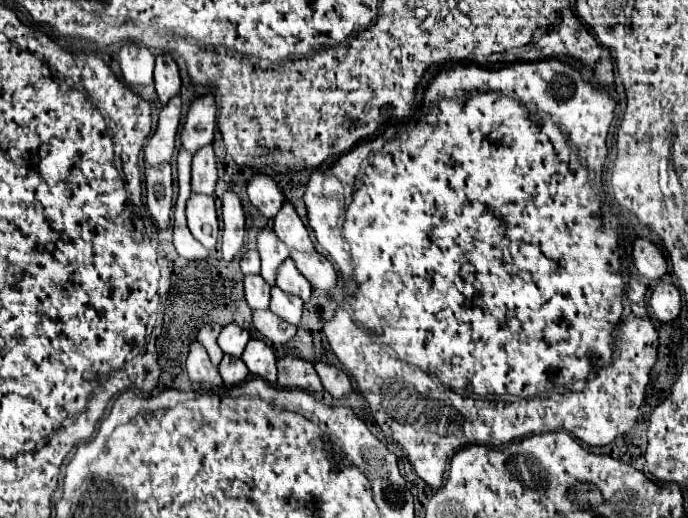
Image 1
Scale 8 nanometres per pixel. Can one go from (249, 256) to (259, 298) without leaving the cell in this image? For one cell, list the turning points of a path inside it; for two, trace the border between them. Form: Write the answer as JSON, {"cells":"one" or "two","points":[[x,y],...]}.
{"cells":"two","points":[[245,276],[256,276],[257,274],[261,274]]}

